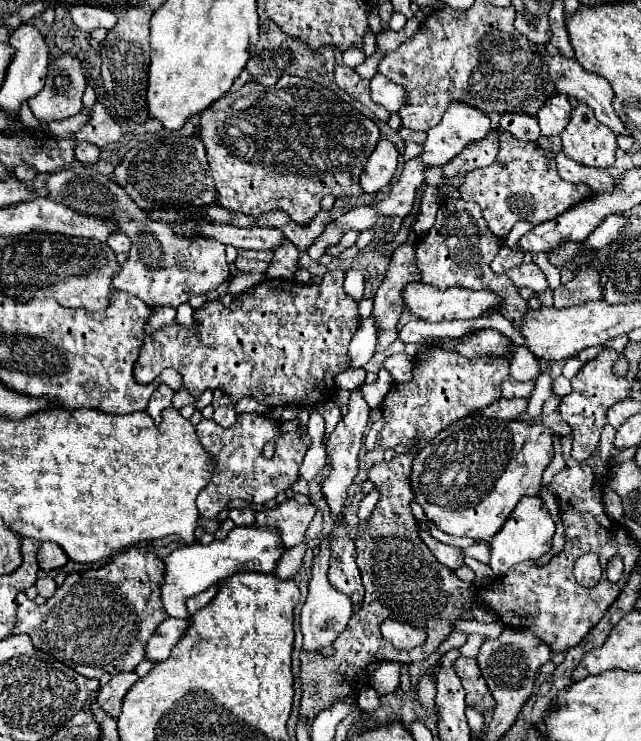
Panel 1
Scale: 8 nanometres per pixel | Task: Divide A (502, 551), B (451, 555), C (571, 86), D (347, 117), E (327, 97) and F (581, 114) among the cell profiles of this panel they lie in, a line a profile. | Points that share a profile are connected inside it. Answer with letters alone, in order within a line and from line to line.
A
B
C
D E
F

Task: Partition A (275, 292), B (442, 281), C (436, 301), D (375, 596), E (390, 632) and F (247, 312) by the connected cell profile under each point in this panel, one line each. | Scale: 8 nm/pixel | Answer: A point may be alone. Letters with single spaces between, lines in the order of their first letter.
A F
B
C
D
E

